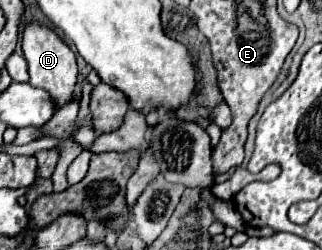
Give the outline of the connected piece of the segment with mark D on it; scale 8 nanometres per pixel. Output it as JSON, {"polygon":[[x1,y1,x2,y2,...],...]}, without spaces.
{"polygon":[[32,23,24,29,24,37,22,37,22,51,24,57,28,61,28,73,30,73,30,85,32,87,40,87,44,91,50,93,56,111,62,109,66,103,72,101,74,95,74,87,76,87,76,79,78,79,78,65,76,65,76,57,72,53,72,49,50,29]]}

